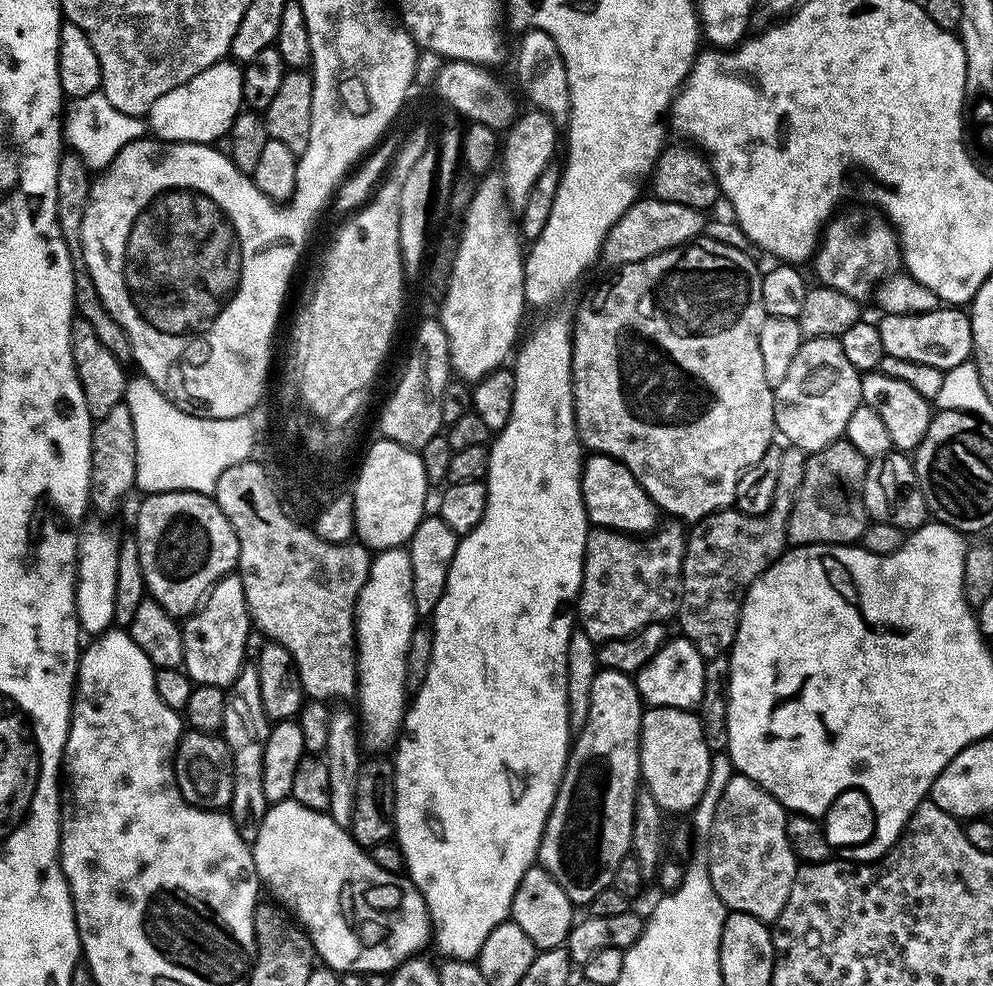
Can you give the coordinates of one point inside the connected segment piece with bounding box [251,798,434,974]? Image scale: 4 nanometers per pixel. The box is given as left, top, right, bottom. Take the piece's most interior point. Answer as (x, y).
(360, 918)

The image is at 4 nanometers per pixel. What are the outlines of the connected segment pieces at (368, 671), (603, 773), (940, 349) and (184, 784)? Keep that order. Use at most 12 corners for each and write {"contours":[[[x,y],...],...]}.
{"contours":[[[403,547],[377,551],[356,599],[358,731],[391,749],[418,617]],[[605,668],[540,839],[586,906],[632,847],[642,701]],[[967,311],[881,315],[885,353],[947,370],[972,356]],[[188,730],[172,763],[195,808],[224,810],[234,762],[223,735]]]}

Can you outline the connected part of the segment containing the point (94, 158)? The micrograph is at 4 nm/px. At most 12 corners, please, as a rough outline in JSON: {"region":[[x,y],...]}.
{"region":[[103,92],[62,112],[67,147],[99,174],[135,140],[141,117]]}

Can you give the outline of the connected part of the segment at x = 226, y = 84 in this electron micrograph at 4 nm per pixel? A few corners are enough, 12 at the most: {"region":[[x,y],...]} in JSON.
{"region":[[225,58],[162,94],[146,117],[173,144],[227,137],[242,68]]}

